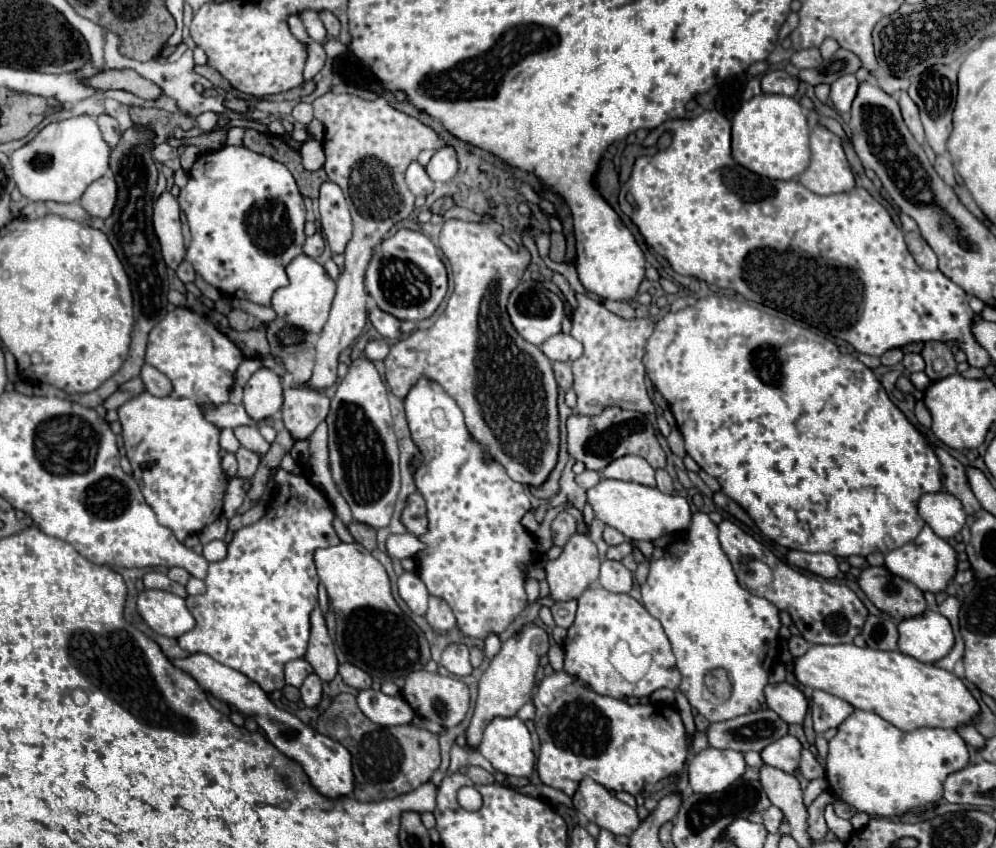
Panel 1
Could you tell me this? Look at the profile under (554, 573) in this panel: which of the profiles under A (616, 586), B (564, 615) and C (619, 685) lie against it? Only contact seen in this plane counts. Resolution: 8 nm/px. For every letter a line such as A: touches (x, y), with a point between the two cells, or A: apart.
A: touches (599, 571)
B: touches (566, 600)
C: touches (586, 589)

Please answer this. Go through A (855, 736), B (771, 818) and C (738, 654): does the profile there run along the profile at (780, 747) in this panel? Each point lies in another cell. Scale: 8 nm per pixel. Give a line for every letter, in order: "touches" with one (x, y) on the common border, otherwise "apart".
A: apart
B: apart
C: apart

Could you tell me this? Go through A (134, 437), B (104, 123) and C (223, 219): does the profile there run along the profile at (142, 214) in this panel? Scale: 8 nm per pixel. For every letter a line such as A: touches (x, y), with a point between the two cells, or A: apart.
A: touches (148, 335)
B: touches (118, 141)
C: apart

